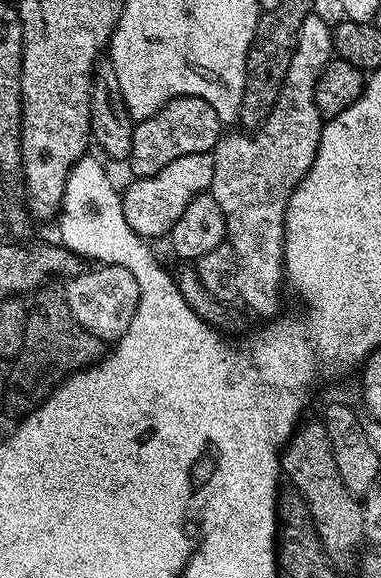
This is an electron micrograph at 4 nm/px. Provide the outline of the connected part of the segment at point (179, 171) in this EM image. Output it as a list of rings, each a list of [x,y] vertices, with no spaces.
[[[209,151],[204,153],[188,153],[184,157],[176,157],[164,169],[154,175],[143,175],[135,178],[121,192],[122,208],[128,225],[143,240],[158,239],[169,236],[172,225],[180,221],[180,213],[188,209],[188,201],[198,195],[209,192],[214,172],[214,156]]]

